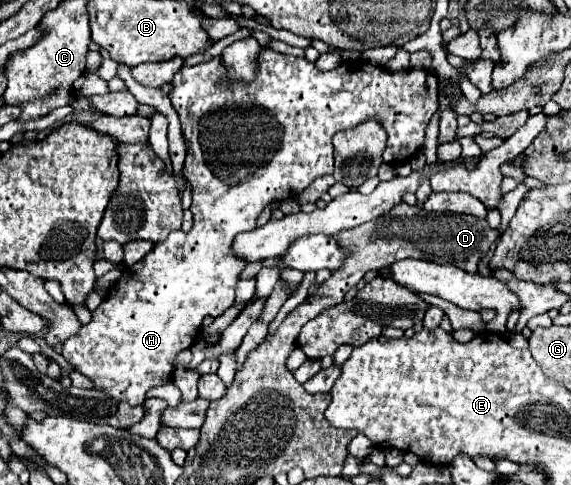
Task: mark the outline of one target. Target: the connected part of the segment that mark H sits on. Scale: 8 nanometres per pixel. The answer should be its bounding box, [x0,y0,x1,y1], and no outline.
[63,49,439,405]

